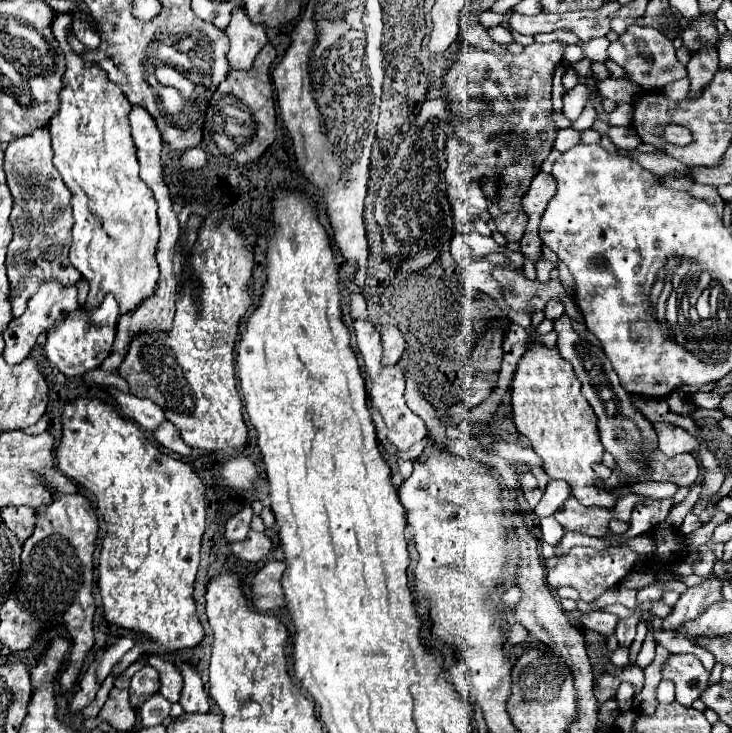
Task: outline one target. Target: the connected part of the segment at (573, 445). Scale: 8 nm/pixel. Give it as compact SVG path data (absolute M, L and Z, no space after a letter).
M538 342L530 344L520 358L512 382L512 420L518 434L526 436L534 452L542 460L542 468L552 480L564 480L582 506L614 508L618 496L610 490L596 486L600 480L594 464L602 462L604 446L600 442L596 414L588 400L582 396L582 384L576 378L572 364L556 354L556 348L546 348Z

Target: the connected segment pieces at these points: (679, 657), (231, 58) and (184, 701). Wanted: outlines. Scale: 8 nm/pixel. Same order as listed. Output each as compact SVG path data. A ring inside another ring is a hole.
M670 654L662 668L662 678L674 682L676 700L686 708L700 698L702 690L708 686L708 676L710 672L704 670L694 654Z
M236 10L226 28L226 36L230 40L230 48L226 52L226 60L232 70L248 72L256 54L268 44L264 26L256 26L244 10Z
M180 664L178 670L184 676L184 690L182 690L182 698L180 698L180 704L182 704L184 712L186 714L208 712L210 702L208 702L208 694L204 692L204 684L202 684L198 672L190 664Z

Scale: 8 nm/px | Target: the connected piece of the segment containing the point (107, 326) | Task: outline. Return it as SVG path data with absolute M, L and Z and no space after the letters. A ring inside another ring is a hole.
M112 296L104 298L102 306L94 312L86 312L84 308L78 308L76 314L68 318L68 322L62 322L52 334L48 334L44 346L48 364L68 378L82 376L88 370L98 368L112 350L112 342L116 336L116 322L118 322L118 306Z

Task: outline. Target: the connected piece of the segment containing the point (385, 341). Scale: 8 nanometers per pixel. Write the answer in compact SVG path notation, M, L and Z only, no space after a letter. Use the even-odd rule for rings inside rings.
M380 326L380 336L382 336L382 346L384 346L384 356L382 356L382 364L384 366L394 366L406 346L406 340L402 336L402 332L398 332L398 328L394 326Z

